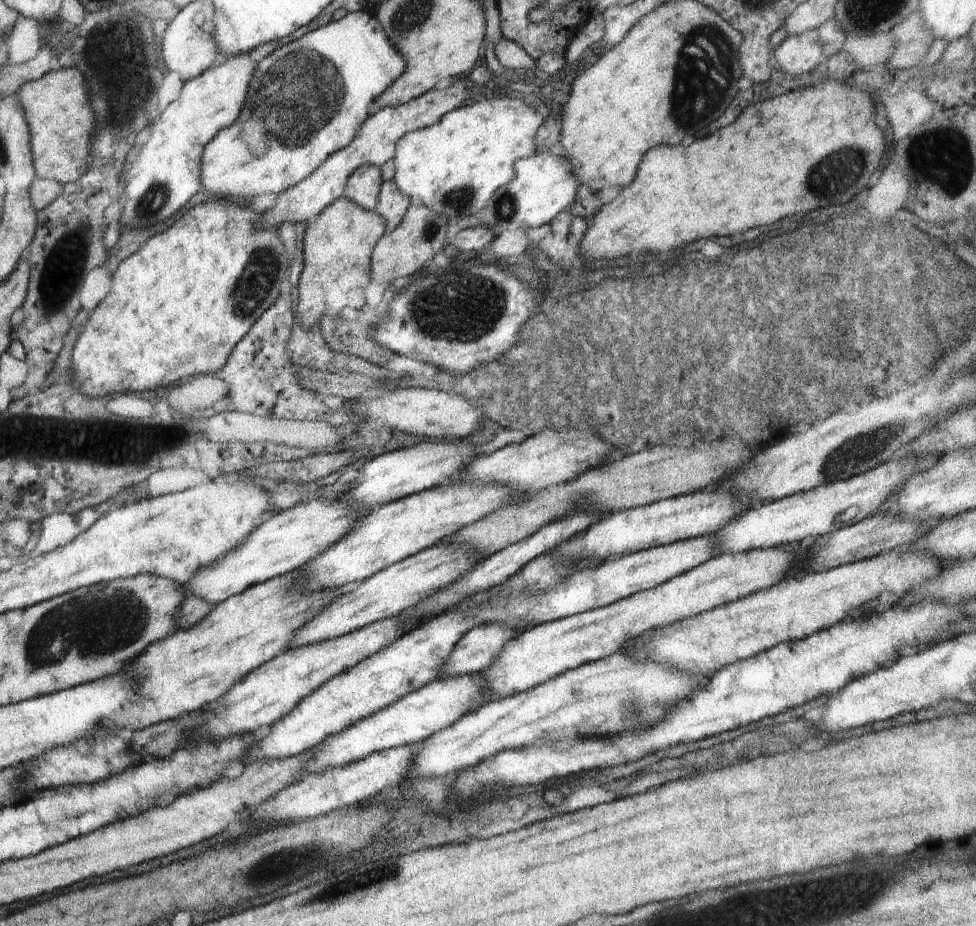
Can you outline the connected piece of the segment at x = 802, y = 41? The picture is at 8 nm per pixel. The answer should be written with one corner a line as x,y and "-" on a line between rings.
818,29
786,37
774,50
774,56
786,74
794,76
814,70
825,57

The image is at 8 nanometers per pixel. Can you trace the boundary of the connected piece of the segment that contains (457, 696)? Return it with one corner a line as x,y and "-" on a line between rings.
483,674
445,676
428,683
422,689
406,695
393,705
384,707
381,711
366,717
364,720
349,726
334,738
321,743
315,756
308,761
305,771
319,773
328,767
344,766
375,752
411,745
424,741
435,733
451,727
465,714
474,712
477,708
492,701

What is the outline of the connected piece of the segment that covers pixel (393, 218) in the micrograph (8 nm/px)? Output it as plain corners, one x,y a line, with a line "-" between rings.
394,179
383,181
375,211
385,218
387,230
394,230
401,224
407,208
413,201
396,186

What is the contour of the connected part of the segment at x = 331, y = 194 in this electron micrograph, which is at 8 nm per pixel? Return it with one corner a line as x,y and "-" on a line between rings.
458,77
404,104
376,109
361,124
359,132
348,146
333,152
311,175
286,189
283,196
276,199
274,208
259,214
260,226
279,228
286,221
308,225
326,206
343,196
347,180
354,170
362,165
380,168
387,160
394,158
395,144
400,138
406,133
432,126
447,112
464,106
470,94
470,86
467,77

